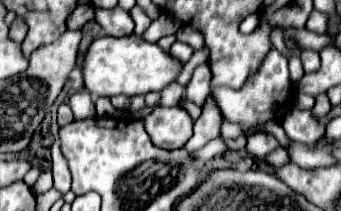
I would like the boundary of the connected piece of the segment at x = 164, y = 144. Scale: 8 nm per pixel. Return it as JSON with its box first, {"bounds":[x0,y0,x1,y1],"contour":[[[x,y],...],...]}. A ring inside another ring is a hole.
{"bounds":[144,106,194,150],"contour":[[[160,106],[154,108],[144,118],[144,126],[158,148],[174,150],[174,148],[182,148],[190,140],[194,120],[180,106],[172,106],[172,108]]]}

